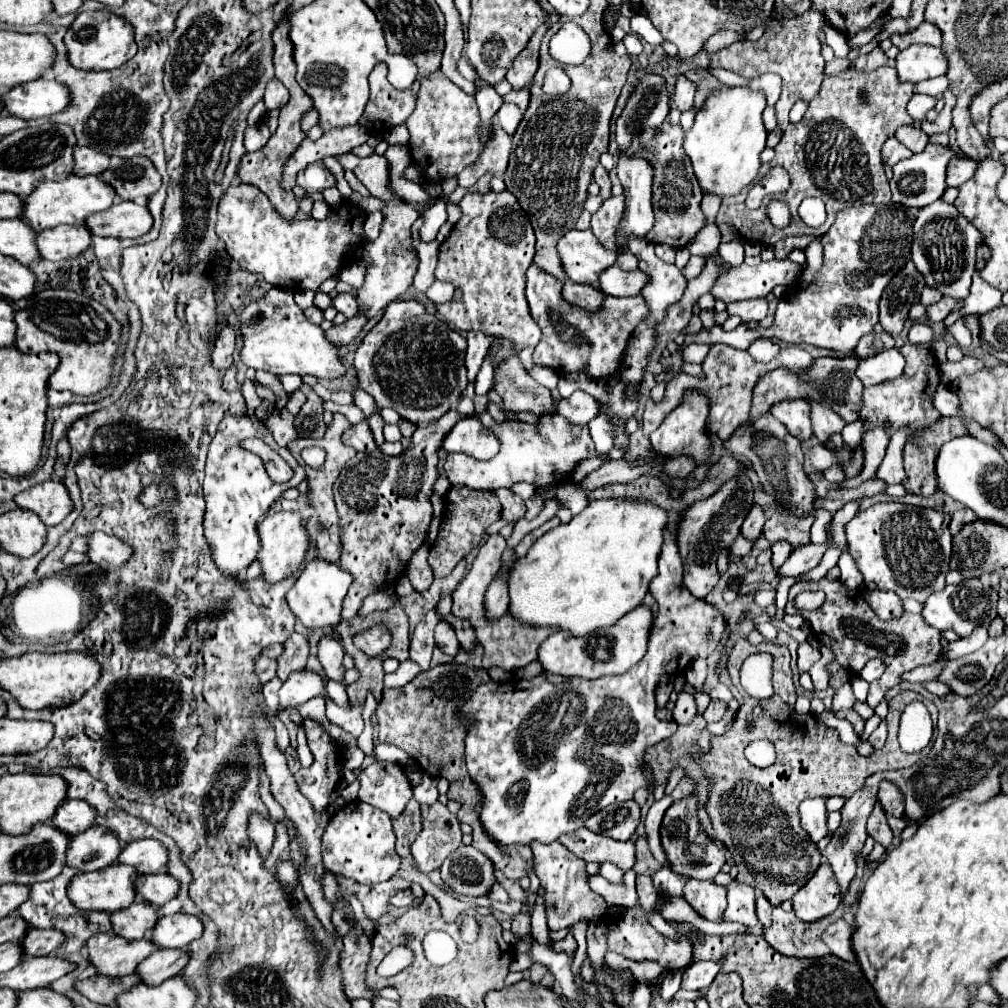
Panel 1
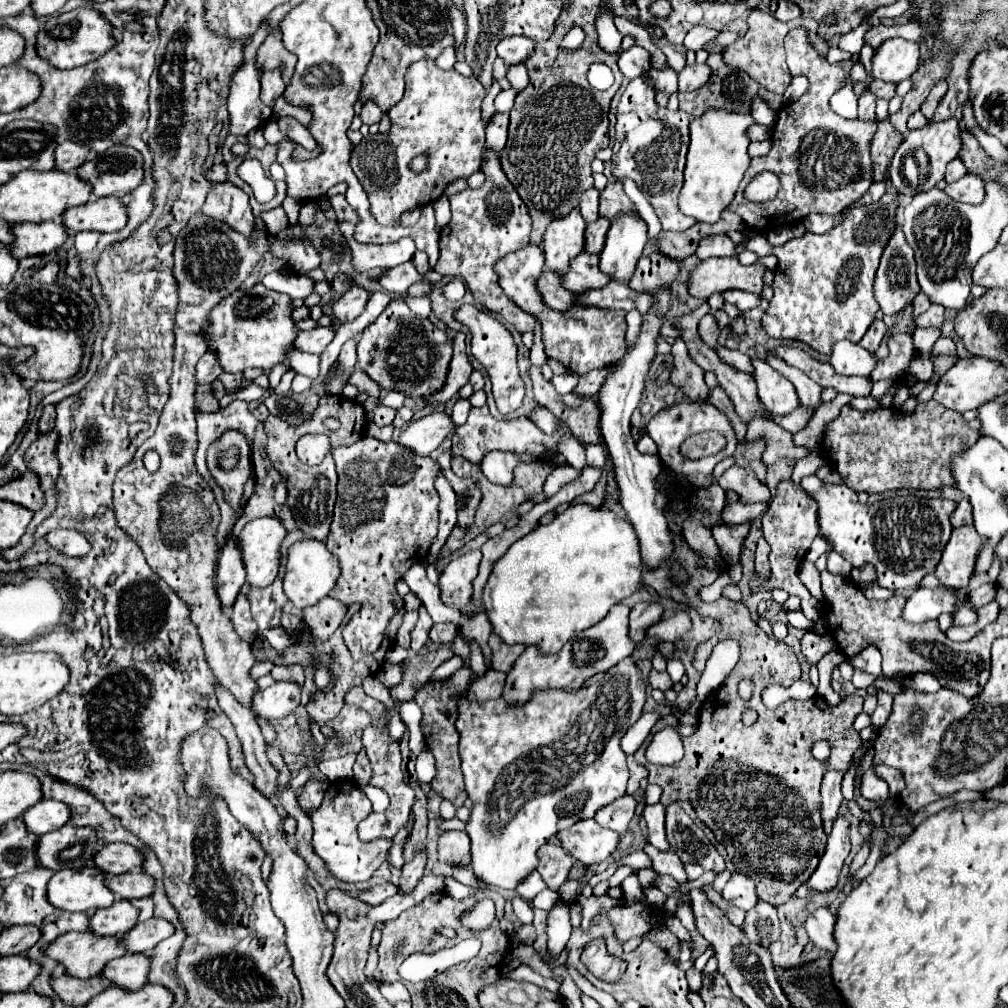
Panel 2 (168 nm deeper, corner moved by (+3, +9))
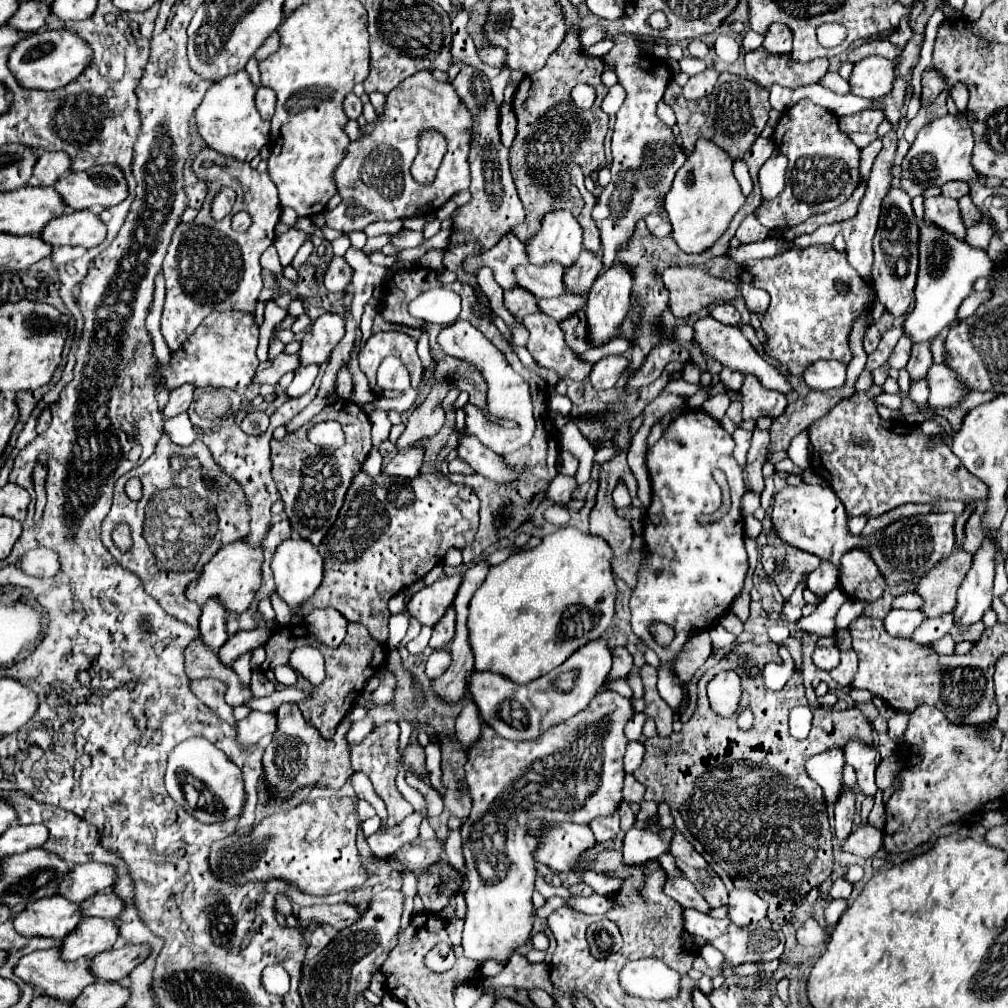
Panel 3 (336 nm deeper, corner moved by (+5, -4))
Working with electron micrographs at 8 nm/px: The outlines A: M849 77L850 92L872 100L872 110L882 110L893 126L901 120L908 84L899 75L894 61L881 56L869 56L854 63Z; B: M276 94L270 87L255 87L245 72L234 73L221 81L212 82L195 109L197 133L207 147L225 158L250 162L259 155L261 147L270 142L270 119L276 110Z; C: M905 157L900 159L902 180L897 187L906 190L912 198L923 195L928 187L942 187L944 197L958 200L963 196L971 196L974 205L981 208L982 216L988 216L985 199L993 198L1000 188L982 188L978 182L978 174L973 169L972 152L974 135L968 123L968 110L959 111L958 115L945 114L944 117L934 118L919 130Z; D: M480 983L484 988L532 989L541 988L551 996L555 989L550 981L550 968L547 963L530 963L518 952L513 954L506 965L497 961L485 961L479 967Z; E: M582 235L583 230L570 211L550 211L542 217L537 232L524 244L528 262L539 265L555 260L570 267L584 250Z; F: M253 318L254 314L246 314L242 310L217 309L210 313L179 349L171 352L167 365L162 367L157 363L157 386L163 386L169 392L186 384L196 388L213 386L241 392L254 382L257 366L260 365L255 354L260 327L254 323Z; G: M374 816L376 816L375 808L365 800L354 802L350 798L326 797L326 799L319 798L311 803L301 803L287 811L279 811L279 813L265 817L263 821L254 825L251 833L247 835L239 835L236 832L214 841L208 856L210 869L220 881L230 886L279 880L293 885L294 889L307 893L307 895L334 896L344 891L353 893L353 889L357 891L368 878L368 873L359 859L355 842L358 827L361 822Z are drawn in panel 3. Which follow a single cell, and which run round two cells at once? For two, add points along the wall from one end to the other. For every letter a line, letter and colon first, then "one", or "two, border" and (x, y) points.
A: two, border (897, 73), (894, 76), (891, 88), (883, 95), (876, 96), (872, 100)
B: two, border (257, 87), (254, 93), (255, 108), (260, 116), (269, 122)
C: two, border (941, 186), (948, 180), (963, 180), (969, 186), (970, 195)
D: two, border (504, 965), (493, 976), (485, 975), (481, 977)
E: one
F: one
G: one

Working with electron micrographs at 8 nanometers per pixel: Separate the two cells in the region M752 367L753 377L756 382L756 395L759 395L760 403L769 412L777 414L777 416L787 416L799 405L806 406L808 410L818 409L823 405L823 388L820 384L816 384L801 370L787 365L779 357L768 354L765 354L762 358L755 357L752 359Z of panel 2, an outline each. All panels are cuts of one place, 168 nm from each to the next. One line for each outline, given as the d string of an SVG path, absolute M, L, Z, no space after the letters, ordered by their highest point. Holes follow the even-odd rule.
M765 354L767 364L771 365L772 368L779 374L782 374L784 378L787 378L797 392L800 400L800 405L806 406L808 410L814 410L820 408L823 405L822 392L823 388L820 384L816 384L815 381L811 380L807 374L801 372L793 366L787 365L786 362L780 360L779 357Z
M765 357L752 359L756 395L769 412L777 416L787 416L800 405L793 384L767 364Z

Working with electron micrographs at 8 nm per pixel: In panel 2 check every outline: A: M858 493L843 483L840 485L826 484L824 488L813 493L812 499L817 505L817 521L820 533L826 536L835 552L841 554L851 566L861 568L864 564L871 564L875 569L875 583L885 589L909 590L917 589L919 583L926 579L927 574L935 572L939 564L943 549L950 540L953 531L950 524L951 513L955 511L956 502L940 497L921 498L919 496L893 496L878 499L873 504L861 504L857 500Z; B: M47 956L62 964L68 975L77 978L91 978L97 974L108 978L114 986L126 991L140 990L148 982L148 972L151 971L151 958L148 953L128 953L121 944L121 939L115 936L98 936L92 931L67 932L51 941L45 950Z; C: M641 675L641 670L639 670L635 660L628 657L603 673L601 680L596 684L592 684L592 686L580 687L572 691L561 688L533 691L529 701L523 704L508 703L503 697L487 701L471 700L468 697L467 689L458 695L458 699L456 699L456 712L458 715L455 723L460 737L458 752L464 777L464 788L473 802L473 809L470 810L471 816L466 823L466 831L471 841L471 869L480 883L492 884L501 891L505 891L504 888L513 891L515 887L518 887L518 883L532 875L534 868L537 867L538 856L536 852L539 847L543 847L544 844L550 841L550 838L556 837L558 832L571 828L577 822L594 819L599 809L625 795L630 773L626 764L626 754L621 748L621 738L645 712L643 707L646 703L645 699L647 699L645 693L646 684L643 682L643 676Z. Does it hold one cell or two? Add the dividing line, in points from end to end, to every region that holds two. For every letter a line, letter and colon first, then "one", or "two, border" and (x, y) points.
A: one
B: two, border (128, 953), (111, 959), (104, 966), (101, 973)
C: one

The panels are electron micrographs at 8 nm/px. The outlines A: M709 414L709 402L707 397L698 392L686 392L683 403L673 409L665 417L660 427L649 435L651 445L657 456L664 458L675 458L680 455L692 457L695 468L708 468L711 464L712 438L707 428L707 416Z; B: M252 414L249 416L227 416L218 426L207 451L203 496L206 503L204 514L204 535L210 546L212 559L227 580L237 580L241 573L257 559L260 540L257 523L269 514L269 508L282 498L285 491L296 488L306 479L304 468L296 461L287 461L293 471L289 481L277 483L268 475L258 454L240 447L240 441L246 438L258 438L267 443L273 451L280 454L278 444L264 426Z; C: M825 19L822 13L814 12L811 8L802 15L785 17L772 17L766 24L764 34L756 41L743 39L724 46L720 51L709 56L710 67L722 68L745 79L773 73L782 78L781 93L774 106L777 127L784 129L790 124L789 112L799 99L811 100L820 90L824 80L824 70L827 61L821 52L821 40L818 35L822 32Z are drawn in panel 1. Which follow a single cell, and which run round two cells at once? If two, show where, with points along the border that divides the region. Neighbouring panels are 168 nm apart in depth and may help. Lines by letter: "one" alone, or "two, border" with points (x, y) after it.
A: one
B: one
C: one

